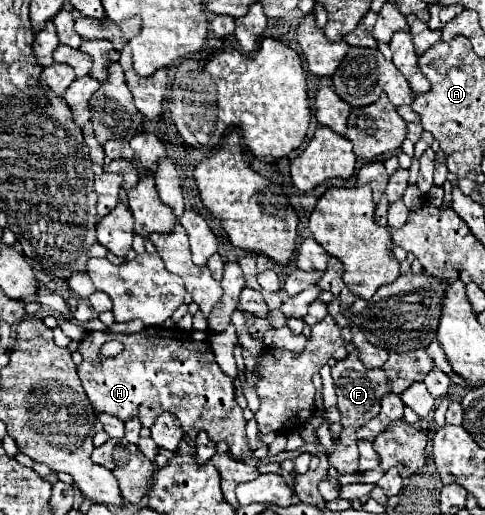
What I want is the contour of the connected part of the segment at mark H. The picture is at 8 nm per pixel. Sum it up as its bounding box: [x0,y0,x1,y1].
[77,329,253,457]

